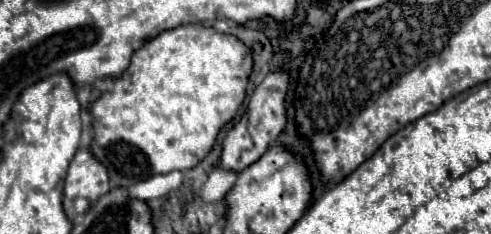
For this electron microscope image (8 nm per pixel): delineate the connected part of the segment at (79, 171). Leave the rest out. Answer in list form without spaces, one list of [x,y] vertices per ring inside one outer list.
[[[80,148],[70,162],[68,176],[64,182],[64,208],[72,218],[84,214],[100,194],[110,190],[108,170],[96,162],[90,148]]]

